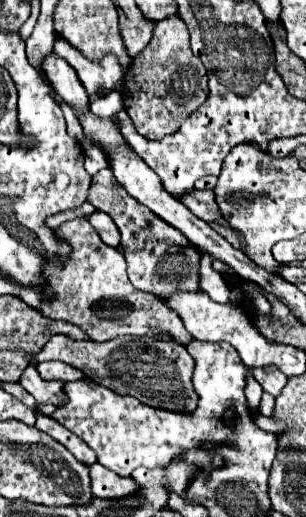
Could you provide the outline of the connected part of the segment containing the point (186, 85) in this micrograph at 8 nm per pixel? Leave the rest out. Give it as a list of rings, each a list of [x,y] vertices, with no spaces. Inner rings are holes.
[[[179,16],[159,20],[149,46],[135,56],[133,68],[125,80],[129,90],[123,94],[123,106],[137,132],[149,140],[161,140],[163,136],[177,132],[181,120],[193,114],[209,94],[205,66],[193,56],[189,48],[189,32]]]

